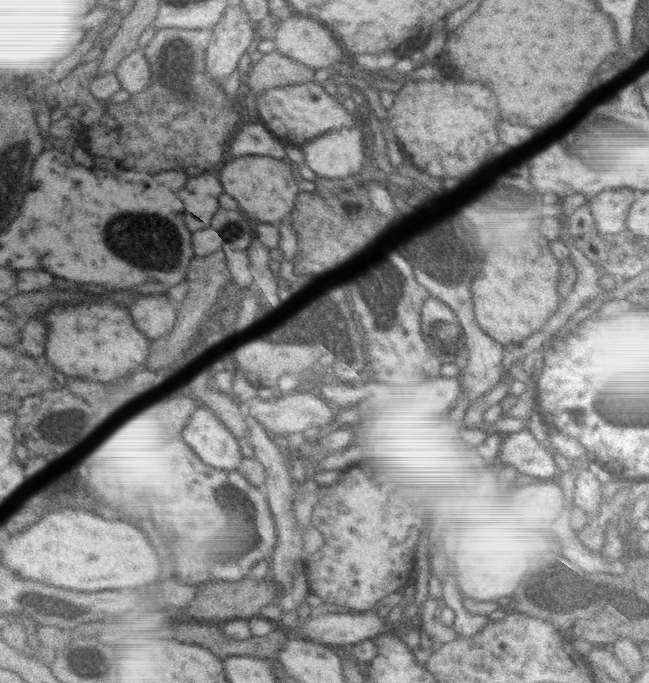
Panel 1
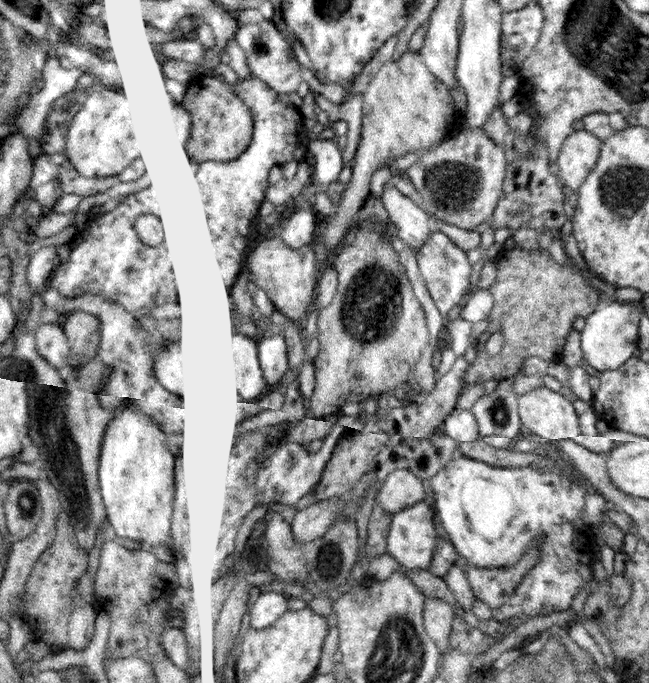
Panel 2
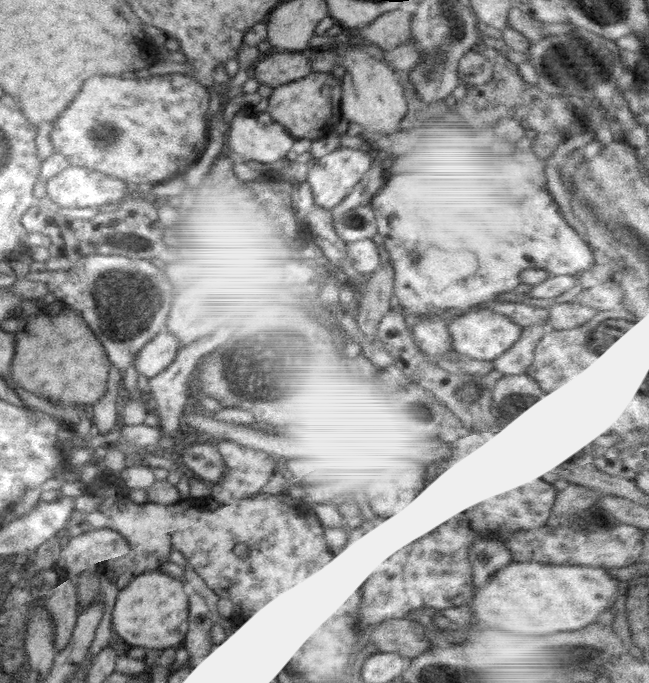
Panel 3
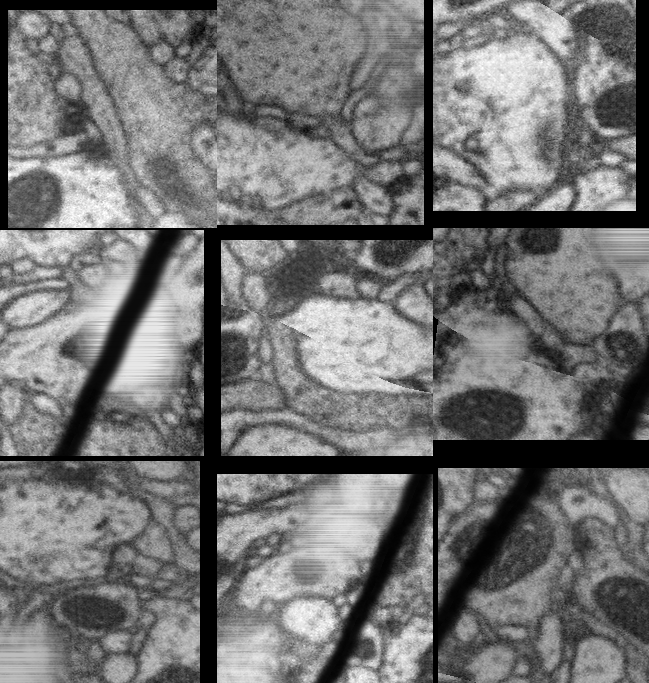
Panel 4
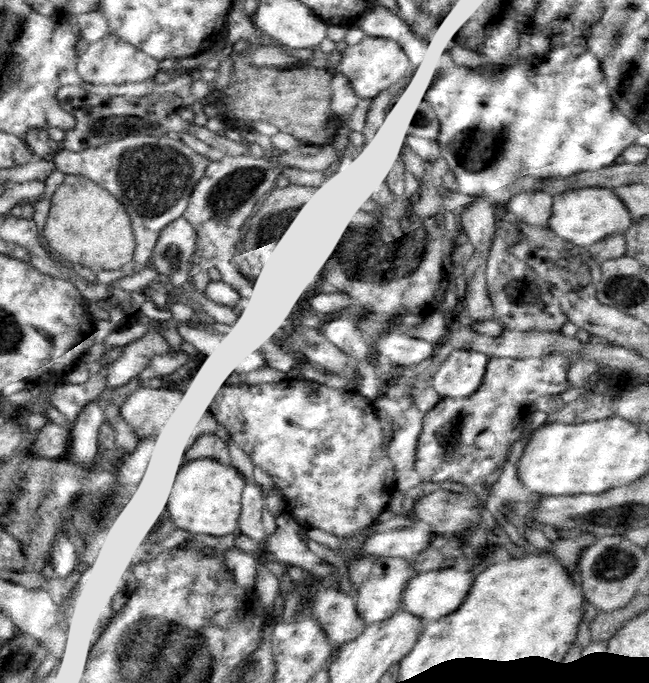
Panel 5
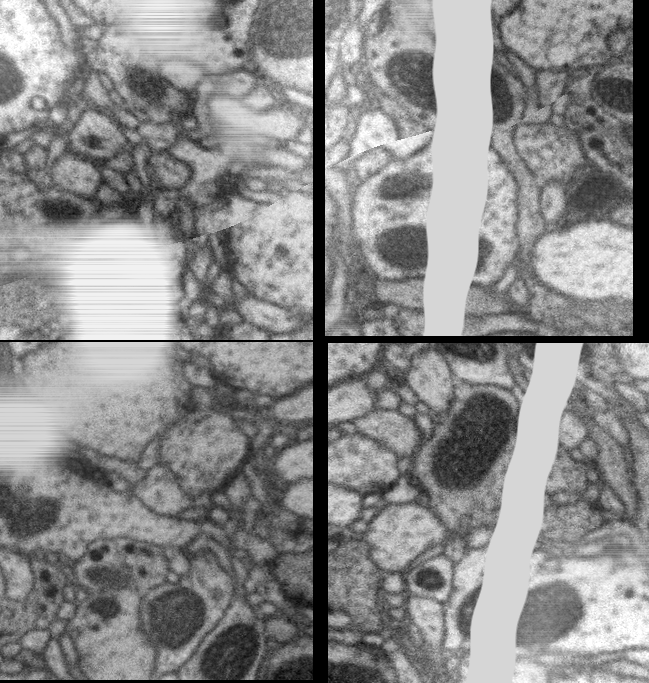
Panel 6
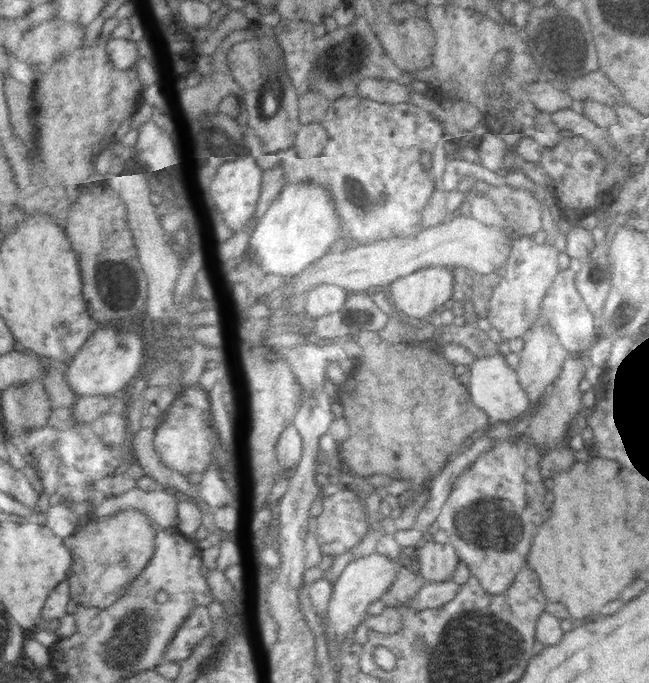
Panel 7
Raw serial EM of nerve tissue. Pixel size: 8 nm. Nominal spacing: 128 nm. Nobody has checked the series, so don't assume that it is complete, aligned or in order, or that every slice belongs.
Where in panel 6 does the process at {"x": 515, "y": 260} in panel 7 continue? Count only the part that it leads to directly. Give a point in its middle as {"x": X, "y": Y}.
{"x": 353, "y": 462}

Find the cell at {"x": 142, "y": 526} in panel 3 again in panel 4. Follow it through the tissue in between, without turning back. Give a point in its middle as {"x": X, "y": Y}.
{"x": 500, "y": 106}

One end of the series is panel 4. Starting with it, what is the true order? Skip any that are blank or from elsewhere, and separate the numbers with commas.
4, 6, 1, 5, 3, 2, 7

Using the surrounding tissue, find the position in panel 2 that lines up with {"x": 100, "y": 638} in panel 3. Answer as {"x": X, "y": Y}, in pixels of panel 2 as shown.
{"x": 100, "y": 74}

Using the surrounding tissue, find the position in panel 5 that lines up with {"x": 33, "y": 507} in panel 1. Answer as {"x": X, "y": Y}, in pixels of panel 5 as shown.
{"x": 647, "y": 409}

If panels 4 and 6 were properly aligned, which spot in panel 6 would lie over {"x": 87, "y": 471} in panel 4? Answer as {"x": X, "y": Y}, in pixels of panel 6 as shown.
{"x": 634, "y": 656}

